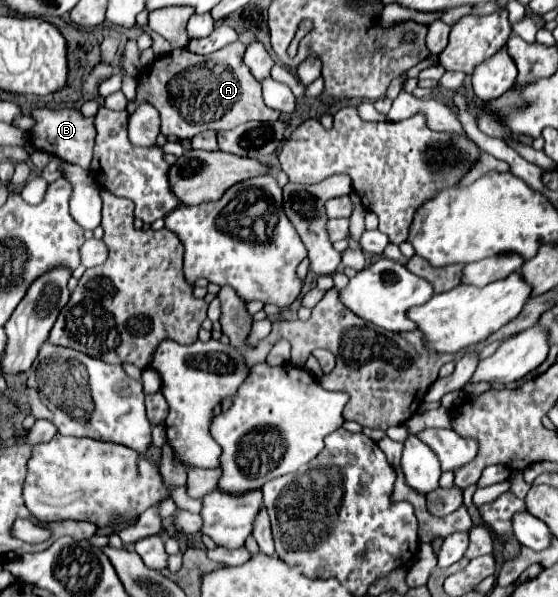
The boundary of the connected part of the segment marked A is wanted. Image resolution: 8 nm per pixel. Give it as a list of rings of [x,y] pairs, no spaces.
[[[235,41],[211,55],[197,55],[189,49],[175,49],[169,57],[159,57],[141,77],[137,87],[137,97],[133,103],[127,105],[127,113],[133,113],[141,101],[149,101],[161,115],[161,133],[165,137],[181,137],[191,139],[193,135],[213,129],[213,131],[227,131],[247,121],[277,121],[279,113],[269,109],[261,97],[261,85],[249,73],[249,67],[243,63],[245,45]]]

